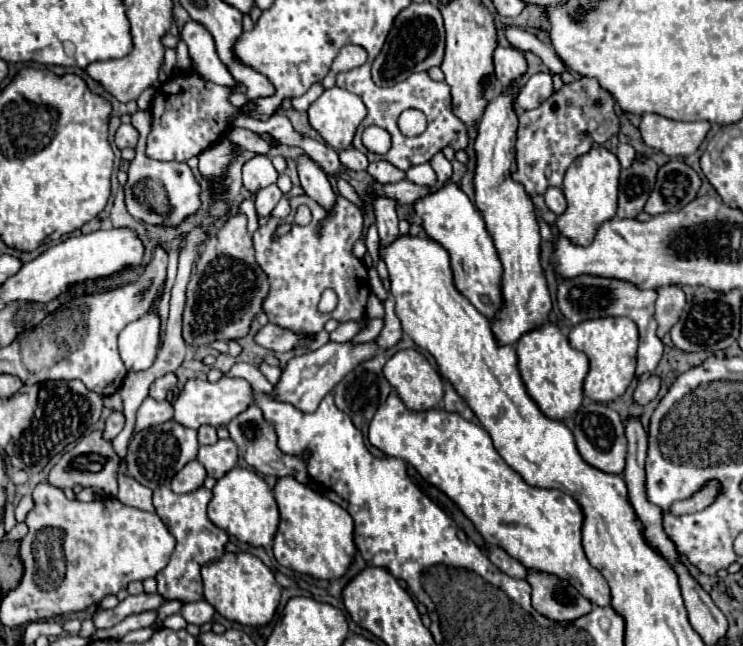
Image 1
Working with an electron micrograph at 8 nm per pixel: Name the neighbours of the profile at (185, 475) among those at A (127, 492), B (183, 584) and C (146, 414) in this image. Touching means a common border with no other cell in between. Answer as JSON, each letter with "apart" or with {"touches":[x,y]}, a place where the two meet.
{"A":"apart","B":{"touches":[185,493]},"C":"apart"}

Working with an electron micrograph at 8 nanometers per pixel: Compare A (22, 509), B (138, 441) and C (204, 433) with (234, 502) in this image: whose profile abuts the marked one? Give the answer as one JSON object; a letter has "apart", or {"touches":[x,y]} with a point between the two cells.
{"A":"apart","B":"apart","C":"apart"}

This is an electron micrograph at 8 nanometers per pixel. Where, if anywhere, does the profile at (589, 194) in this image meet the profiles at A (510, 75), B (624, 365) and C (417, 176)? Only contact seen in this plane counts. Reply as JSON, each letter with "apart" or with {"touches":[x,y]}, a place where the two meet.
{"A":"apart","B":"apart","C":"apart"}

